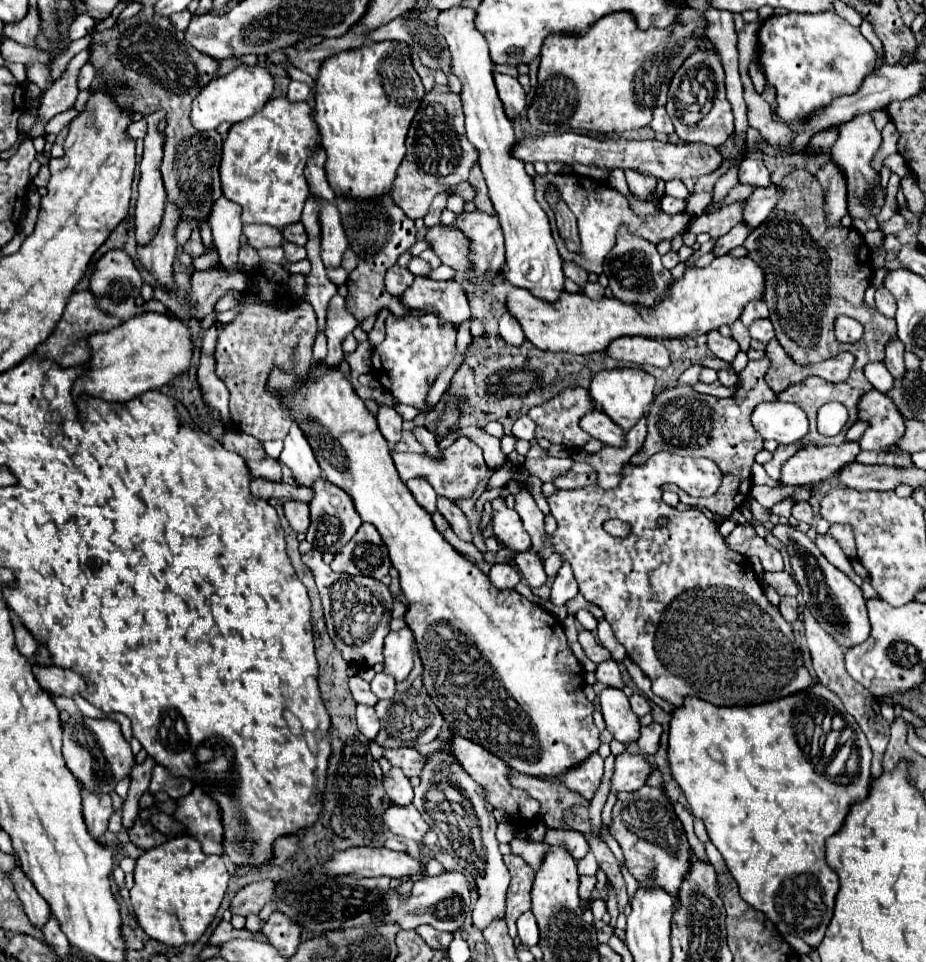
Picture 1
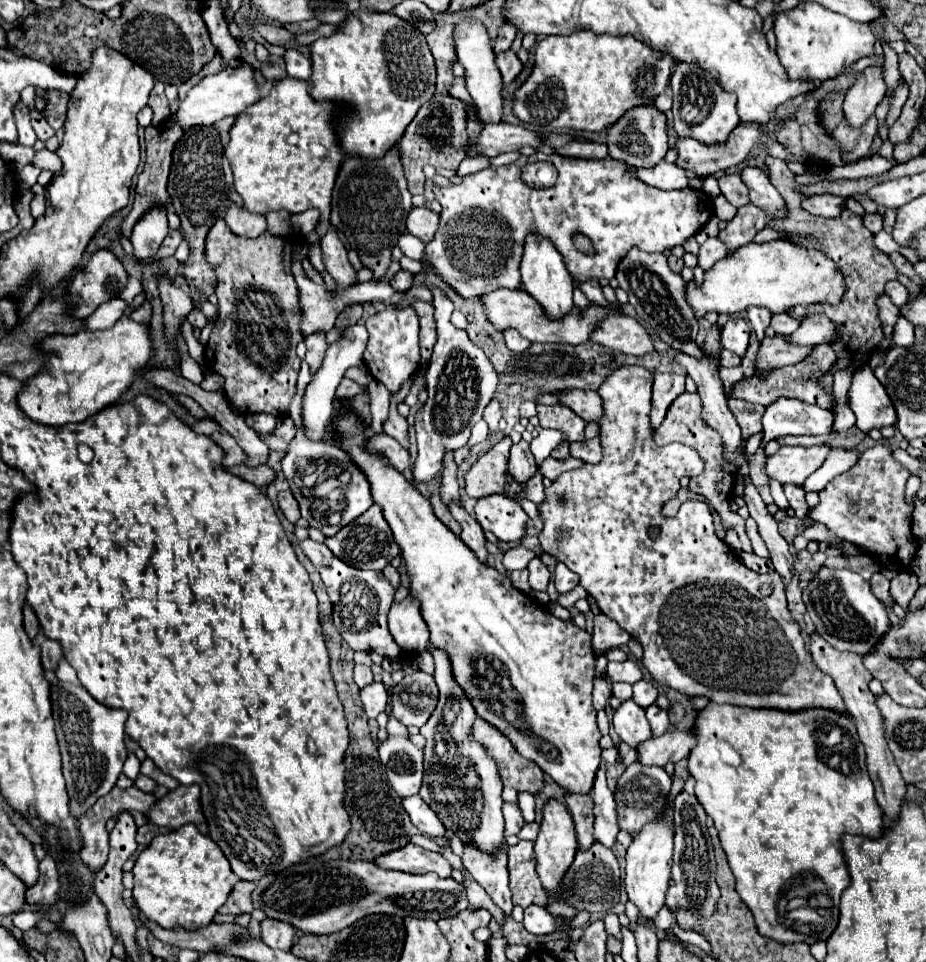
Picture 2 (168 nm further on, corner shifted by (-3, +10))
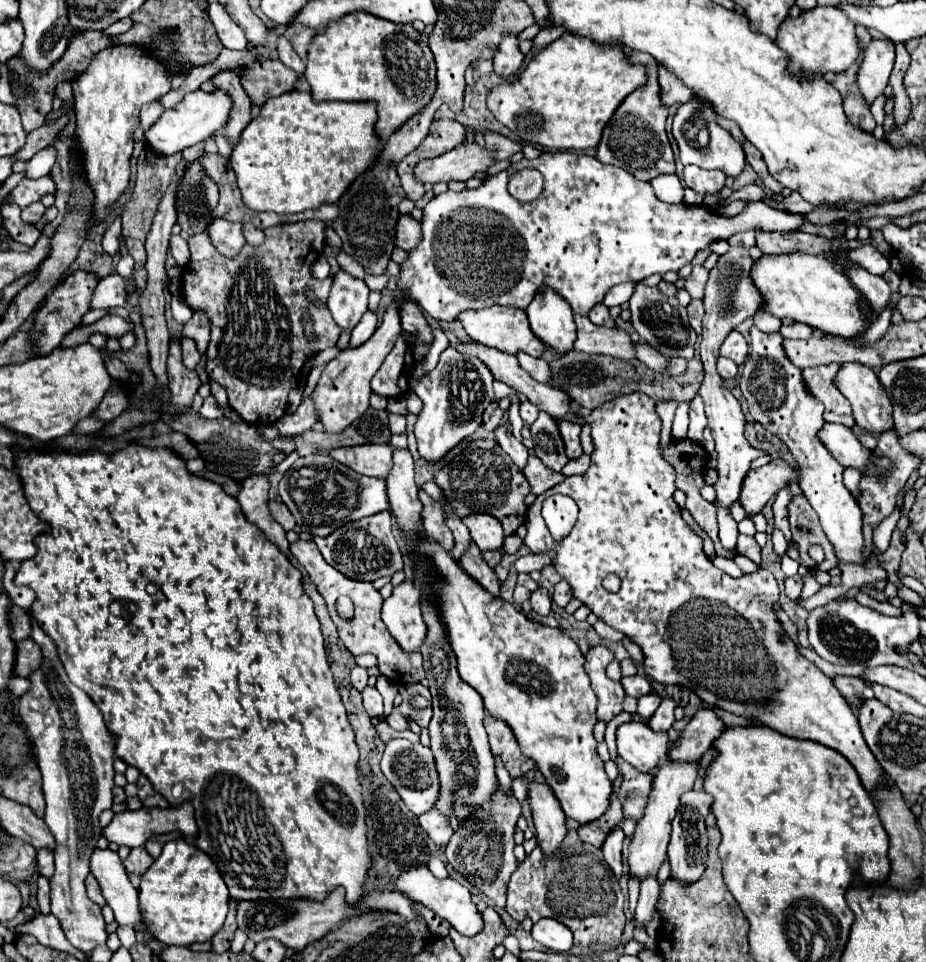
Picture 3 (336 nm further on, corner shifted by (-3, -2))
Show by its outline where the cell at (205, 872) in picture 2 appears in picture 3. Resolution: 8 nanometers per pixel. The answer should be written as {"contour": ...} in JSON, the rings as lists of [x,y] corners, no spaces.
{"contour":[[[183,838],[167,842],[161,856],[141,876],[139,904],[145,922],[157,940],[167,946],[191,946],[193,942],[211,940],[225,922],[227,902],[229,892],[215,862]]]}

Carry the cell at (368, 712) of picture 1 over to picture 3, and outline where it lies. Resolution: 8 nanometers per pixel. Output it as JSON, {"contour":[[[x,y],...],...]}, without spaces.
{"contour":[[[367,686],[361,694],[363,694],[363,706],[365,706],[367,714],[371,718],[381,718],[381,714],[383,714],[383,698],[377,692],[377,688]]]}

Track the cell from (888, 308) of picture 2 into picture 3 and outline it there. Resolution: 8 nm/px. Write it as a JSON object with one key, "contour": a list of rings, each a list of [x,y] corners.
{"contour":[[[841,262],[841,266],[849,266],[849,278],[851,278],[853,286],[859,292],[863,292],[863,296],[867,296],[867,304],[869,304],[871,312],[875,316],[879,316],[891,298],[891,290],[889,290],[889,284],[885,282],[885,278],[873,276],[867,270],[863,270],[851,262]]]}

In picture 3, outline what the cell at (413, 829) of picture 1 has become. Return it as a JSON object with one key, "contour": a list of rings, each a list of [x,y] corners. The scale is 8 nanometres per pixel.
{"contour":[[[431,810],[431,812],[425,812],[419,816],[419,824],[421,828],[429,834],[429,838],[439,844],[439,846],[445,846],[451,836],[453,836],[453,830],[449,826],[449,818],[439,814],[437,810]]]}

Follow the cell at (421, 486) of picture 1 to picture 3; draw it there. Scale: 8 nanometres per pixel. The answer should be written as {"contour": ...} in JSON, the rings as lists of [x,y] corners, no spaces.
{"contour":[[[447,348],[441,352],[435,370],[423,376],[411,390],[423,400],[423,410],[415,422],[415,438],[419,454],[425,462],[441,462],[455,446],[467,440],[483,422],[485,408],[493,402],[493,374],[479,358],[469,358],[467,354]]]}

